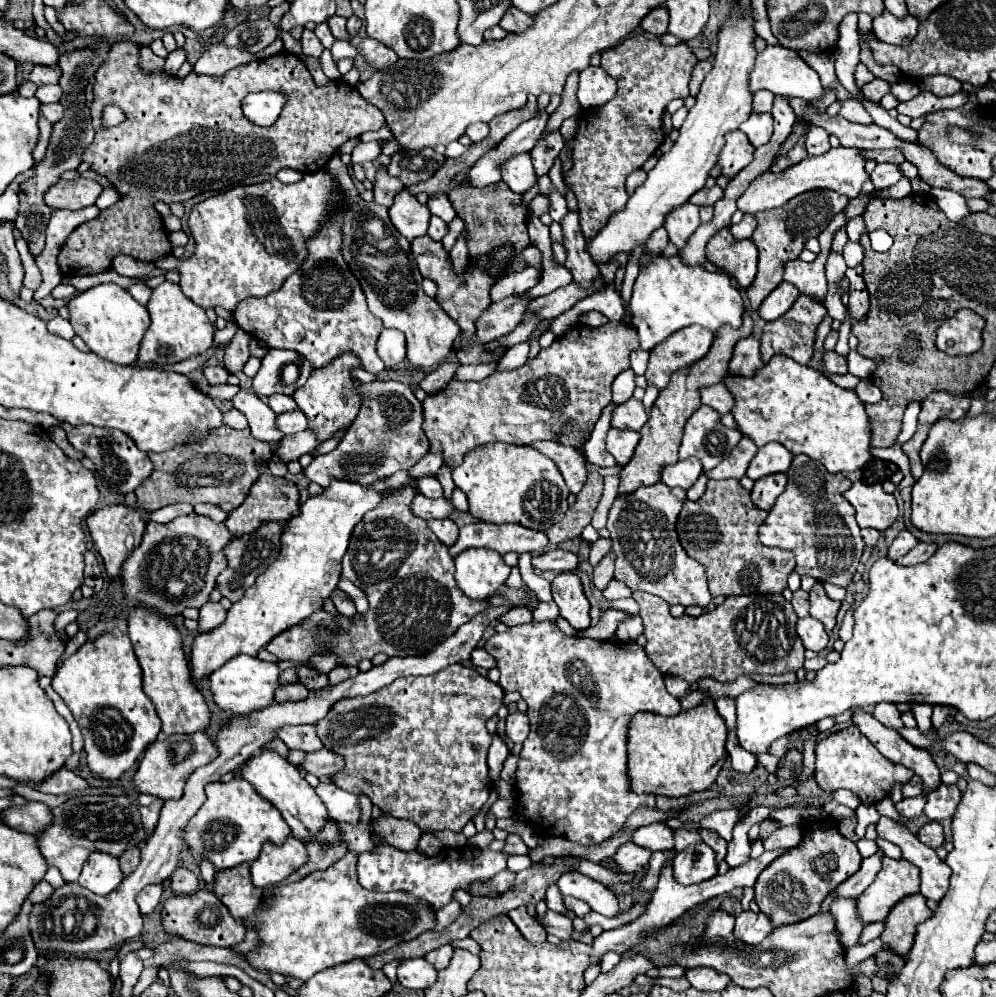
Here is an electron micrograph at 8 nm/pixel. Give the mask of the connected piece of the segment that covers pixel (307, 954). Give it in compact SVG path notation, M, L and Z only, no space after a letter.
M350 851L326 871L314 871L298 883L276 887L274 899L264 901L252 917L244 919L244 925L252 925L262 939L262 945L246 955L252 967L266 973L280 973L308 981L322 969L352 961L354 957L372 957L398 945L398 941L416 939L420 933L432 931L436 927L436 911L432 909L432 905L422 905L422 901L418 901L410 893L376 893L364 889L356 877L356 861L358 855Z

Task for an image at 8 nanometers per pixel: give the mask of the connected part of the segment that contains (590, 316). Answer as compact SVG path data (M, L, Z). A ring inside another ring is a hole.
M590 311L588 313L584 313L580 321L582 321L582 323L586 323L588 327L600 327L600 325L608 323L608 319L606 319L602 313L598 313L598 311Z

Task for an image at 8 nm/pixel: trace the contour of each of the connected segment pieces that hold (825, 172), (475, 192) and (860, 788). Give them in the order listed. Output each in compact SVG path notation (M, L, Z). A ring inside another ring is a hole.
M836 147L830 149L824 155L818 157L806 157L804 161L800 161L798 165L788 167L782 173L762 173L760 177L756 177L750 187L744 191L744 195L738 199L738 209L742 213L758 213L758 211L766 211L766 209L774 209L774 207L782 207L784 203L788 203L792 197L804 193L804 191L812 191L812 189L836 189L838 193L852 197L860 195L860 187L864 181L870 179L870 175L866 173L866 159L862 155L860 149L848 149L848 147Z
M462 183L462 185L454 185L448 191L448 197L450 197L458 217L466 223L468 255L472 261L478 255L488 253L492 247L498 247L506 241L510 241L516 247L516 261L512 261L512 265L508 265L508 273L522 271L526 267L520 251L530 245L530 237L528 237L528 229L526 229L530 213L528 213L528 205L524 205L520 193L512 193L512 189L508 189L508 185L504 185L504 183L484 187L484 189L476 189L474 185Z
M856 725L828 735L816 745L816 781L828 793L836 789L850 789L862 803L874 805L886 799L896 785L904 787L912 777L914 773L908 767L882 757L882 753L856 729Z

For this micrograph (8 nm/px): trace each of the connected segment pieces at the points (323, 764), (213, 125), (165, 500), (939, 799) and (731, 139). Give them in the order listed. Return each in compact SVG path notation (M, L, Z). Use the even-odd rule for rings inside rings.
M322 749L316 753L308 753L304 763L300 763L300 765L316 777L324 777L324 775L334 775L340 769L344 769L344 757L340 757L338 753L334 753L330 749Z
M118 41L112 45L108 59L96 71L92 93L94 99L90 111L96 137L84 151L84 161L90 163L96 173L108 177L122 199L68 235L58 253L58 267L64 277L108 271L116 255L130 255L144 263L166 257L172 247L163 218L154 209L156 201L188 201L202 191L226 191L236 185L262 183L276 177L276 173L284 167L292 167L302 173L316 173L326 167L328 159L346 141L360 137L366 131L378 131L384 125L380 109L364 101L356 87L342 79L328 81L328 85L318 87L300 57L286 51L268 59L238 65L220 77L198 75L192 71L184 79L178 79L166 73L144 73L138 67L138 45L132 41ZM260 91L276 91L286 97L280 117L270 127L258 127L242 113L242 99L248 93ZM108 105L120 107L126 115L126 119L116 127L102 125L102 111Z
M222 425L202 443L188 443L164 453L150 453L154 463L152 475L134 491L136 507L148 513L162 509L172 503L212 503L224 511L232 511L246 499L250 487L258 479L254 467L256 459L270 457L272 449L264 441L256 441L248 429L236 431L228 425Z
M940 785L938 789L930 791L924 807L924 815L932 821L942 821L942 819L950 819L956 811L956 805L960 803L960 789L956 785Z
M732 131L726 137L726 143L720 151L718 165L724 177L734 177L754 159L754 147L742 131Z

